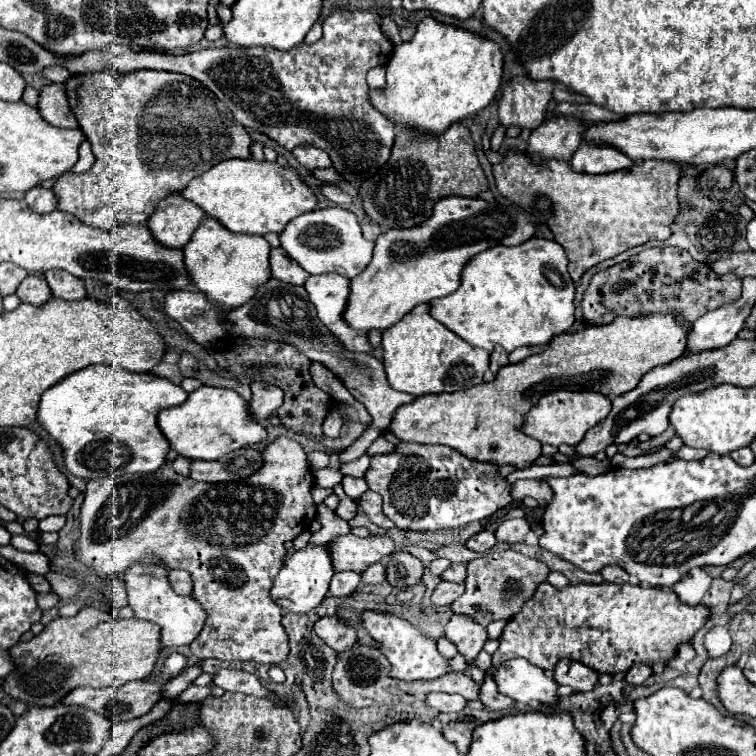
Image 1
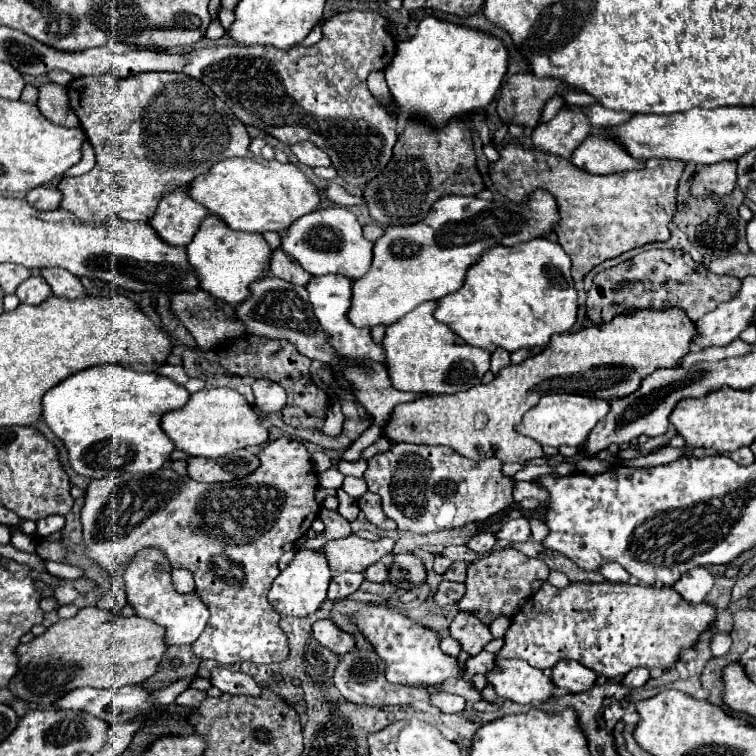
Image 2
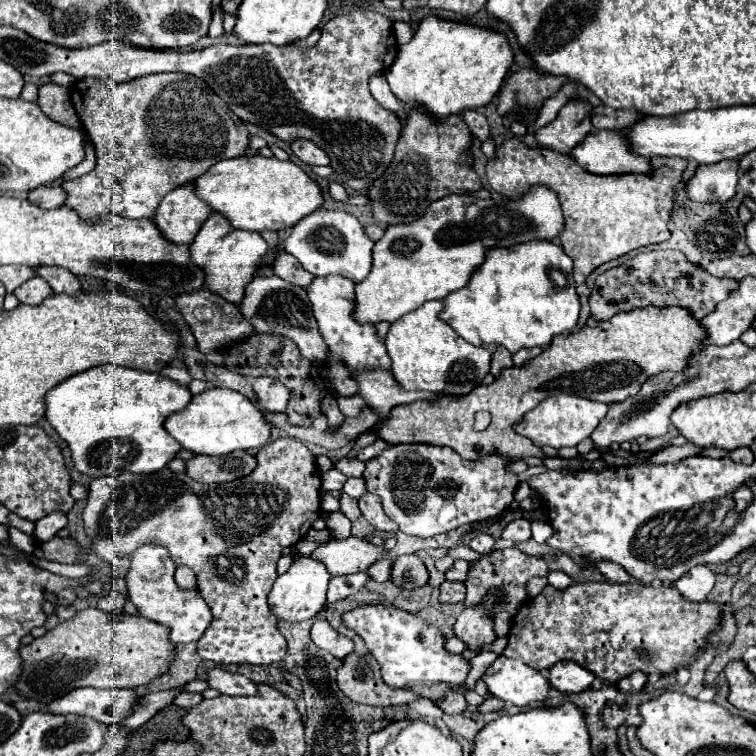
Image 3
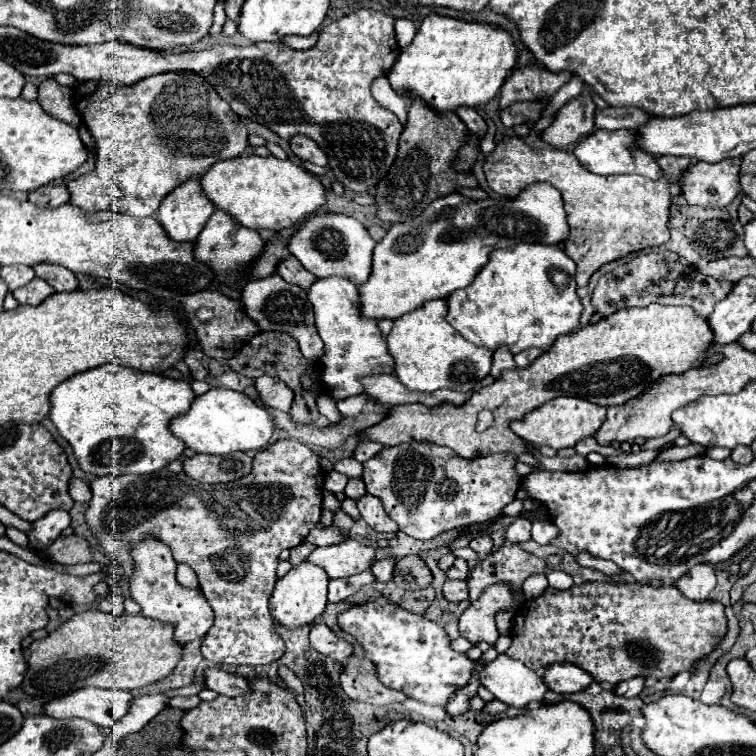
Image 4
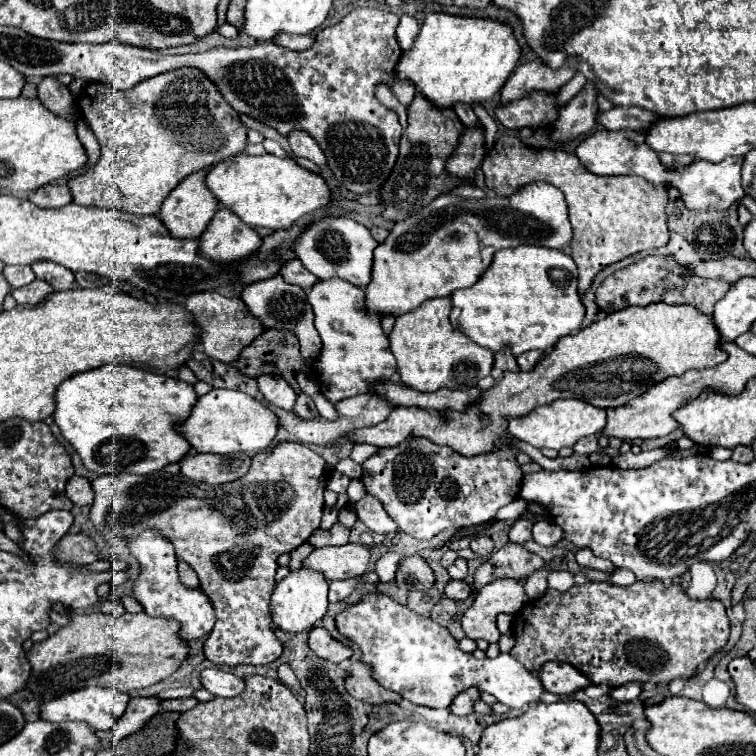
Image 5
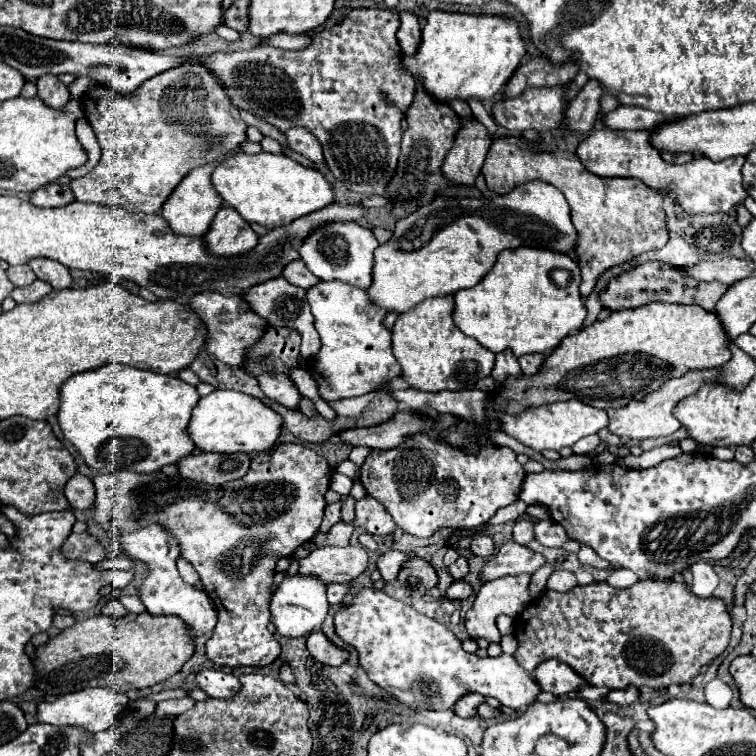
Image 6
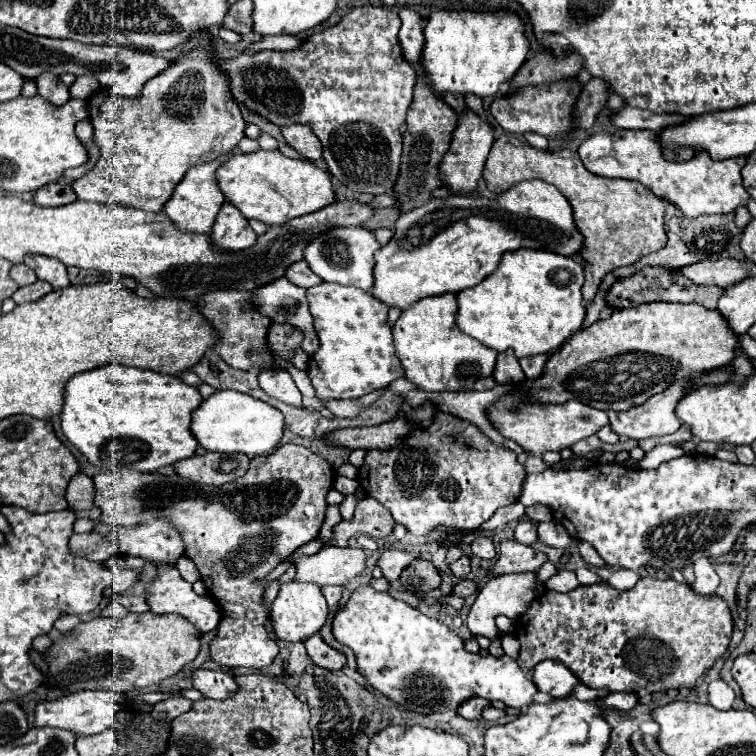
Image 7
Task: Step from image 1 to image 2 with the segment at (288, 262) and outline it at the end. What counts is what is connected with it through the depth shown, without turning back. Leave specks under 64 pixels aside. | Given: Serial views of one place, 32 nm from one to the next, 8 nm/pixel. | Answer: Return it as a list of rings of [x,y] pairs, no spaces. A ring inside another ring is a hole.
[[[280,248],[272,250],[272,256],[270,256],[270,274],[280,278],[280,280],[298,284],[298,286],[306,286],[308,280],[310,280],[310,274],[304,272],[304,268],[300,268],[300,264],[296,264],[296,260],[292,260]]]

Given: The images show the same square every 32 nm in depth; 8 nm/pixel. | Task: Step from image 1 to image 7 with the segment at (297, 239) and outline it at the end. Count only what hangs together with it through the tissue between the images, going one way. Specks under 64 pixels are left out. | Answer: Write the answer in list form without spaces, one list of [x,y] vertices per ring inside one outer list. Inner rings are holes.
[[[336,226],[328,232],[322,232],[316,236],[306,248],[304,248],[304,260],[308,262],[310,270],[320,276],[324,282],[338,282],[356,286],[362,290],[372,288],[372,270],[374,270],[374,252],[380,248],[376,236],[368,228],[360,226]]]

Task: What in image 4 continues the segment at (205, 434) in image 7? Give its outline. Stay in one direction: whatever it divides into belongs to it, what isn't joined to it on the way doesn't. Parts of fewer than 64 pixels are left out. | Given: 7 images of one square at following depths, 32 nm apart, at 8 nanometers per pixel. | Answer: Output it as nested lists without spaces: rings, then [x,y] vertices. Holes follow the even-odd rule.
[[[210,388],[206,394],[194,398],[188,412],[172,418],[168,428],[178,440],[186,444],[186,448],[198,454],[230,454],[238,450],[252,452],[266,448],[274,432],[274,422],[266,408],[252,402],[242,392]]]

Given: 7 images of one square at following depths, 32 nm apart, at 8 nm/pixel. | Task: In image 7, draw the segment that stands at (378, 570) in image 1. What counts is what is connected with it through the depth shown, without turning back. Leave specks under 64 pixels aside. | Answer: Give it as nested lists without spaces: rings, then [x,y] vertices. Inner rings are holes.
[[[388,548],[388,550],[384,550],[384,554],[380,556],[378,566],[380,566],[380,570],[382,570],[382,576],[384,576],[388,582],[394,582],[394,580],[398,580],[400,572],[402,572],[412,560],[416,560],[416,558],[418,558],[418,556],[416,556],[414,552]]]

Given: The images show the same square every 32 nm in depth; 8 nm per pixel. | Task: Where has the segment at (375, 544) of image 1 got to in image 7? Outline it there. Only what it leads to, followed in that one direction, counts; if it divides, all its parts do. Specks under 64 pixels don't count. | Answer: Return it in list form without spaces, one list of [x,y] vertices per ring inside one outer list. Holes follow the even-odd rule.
[[[324,546],[312,556],[304,556],[296,562],[296,580],[312,580],[320,586],[346,584],[366,568],[364,548],[336,548]]]

